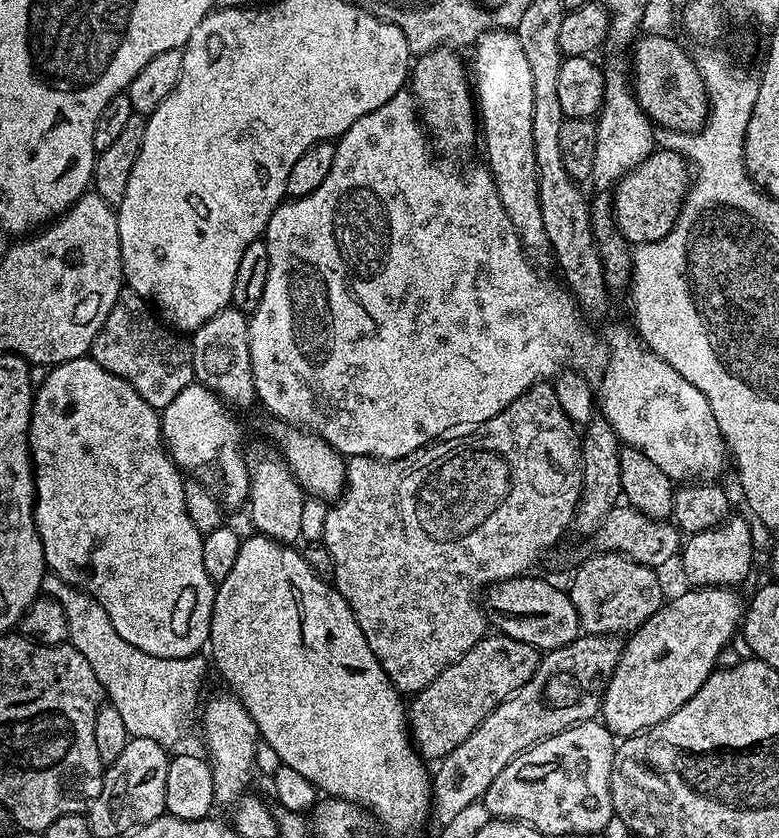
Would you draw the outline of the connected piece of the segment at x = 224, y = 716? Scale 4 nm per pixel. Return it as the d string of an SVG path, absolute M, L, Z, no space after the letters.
M223 691L203 701L204 744L208 747L206 756L212 766L216 804L232 806L249 791L248 783L252 780L252 767L256 764L258 733L254 718L250 718L246 706L238 697L232 695L231 691Z

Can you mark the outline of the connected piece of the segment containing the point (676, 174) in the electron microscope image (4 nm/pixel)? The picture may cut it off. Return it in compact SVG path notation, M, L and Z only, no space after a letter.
M672 148L654 150L634 170L630 170L611 197L616 230L632 246L656 246L670 230L680 213L690 183L690 164Z

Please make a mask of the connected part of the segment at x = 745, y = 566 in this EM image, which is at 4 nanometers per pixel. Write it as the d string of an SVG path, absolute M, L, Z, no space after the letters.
M736 514L729 515L717 528L693 532L683 541L678 564L684 567L689 585L701 588L740 586L752 568L752 528Z

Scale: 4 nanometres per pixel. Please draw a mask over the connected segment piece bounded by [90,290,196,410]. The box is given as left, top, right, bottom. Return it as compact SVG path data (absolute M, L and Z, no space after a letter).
M131 290L121 292L118 302L114 302L114 310L110 310L102 330L98 330L94 338L90 356L98 362L98 366L130 382L130 386L134 386L134 390L138 390L138 394L142 394L142 398L146 398L146 402L150 402L150 406L157 410L163 410L167 404L174 402L174 398L178 398L178 394L182 394L182 390L186 390L186 386L196 380L191 343L173 331L167 323L161 322L148 301Z

